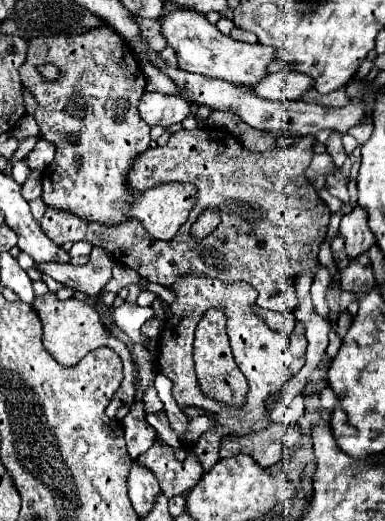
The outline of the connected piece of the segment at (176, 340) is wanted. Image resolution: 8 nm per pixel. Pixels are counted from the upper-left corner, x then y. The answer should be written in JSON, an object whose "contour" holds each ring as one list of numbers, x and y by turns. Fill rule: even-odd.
{"contour":[[184,274,180,276,168,290,174,292,176,300,170,304,170,318,166,324,162,324,162,330,158,334,158,356,156,356,156,368,164,376,172,380,172,398,176,400,178,408,184,412,186,406,200,408,208,412,208,416,216,422,214,428,206,430,200,440,192,446,194,456,200,460,202,470,208,472,218,460,220,460,220,442,224,436,242,436,250,432,258,432,266,428,272,418,266,408,268,396,272,396,276,390,280,390,290,376,292,366,292,354,288,350,288,340,282,338,280,332,268,328,264,318,254,314,254,302,256,302,256,290,250,284,234,284,224,286,220,280,202,276,202,274],[212,306,222,306,226,310,226,334,230,340,232,354,236,358,238,368,248,378,250,390,246,396,246,404,242,410,230,410,224,404,218,404,216,400,206,398,196,382,194,374,194,360,192,360,192,342,194,342,194,330,198,324,198,318,204,316,204,312]]}

